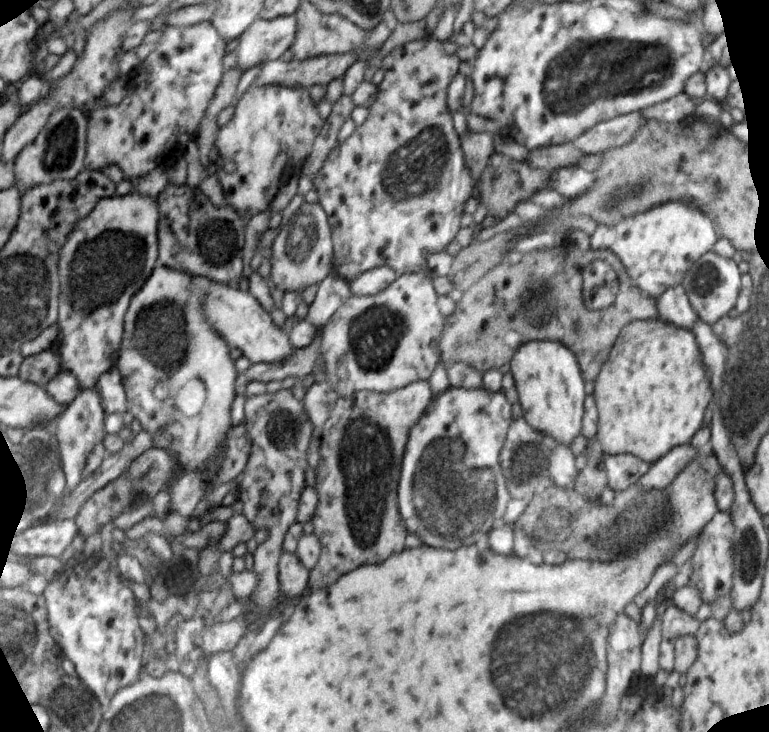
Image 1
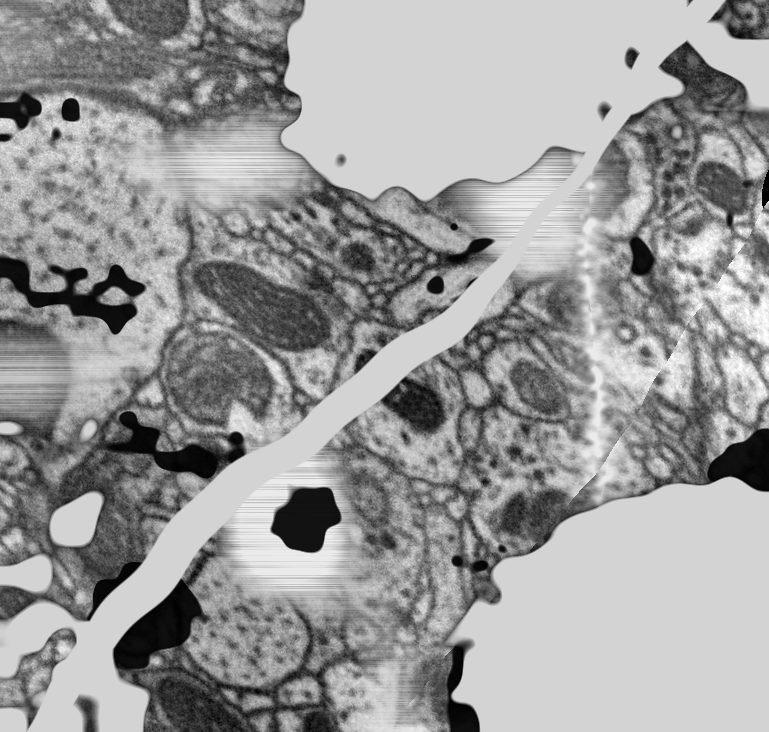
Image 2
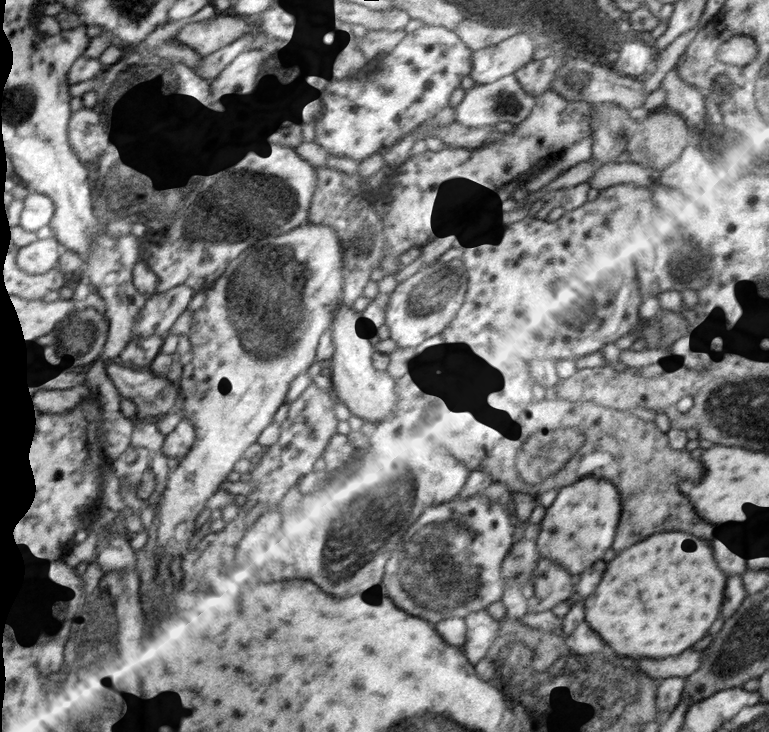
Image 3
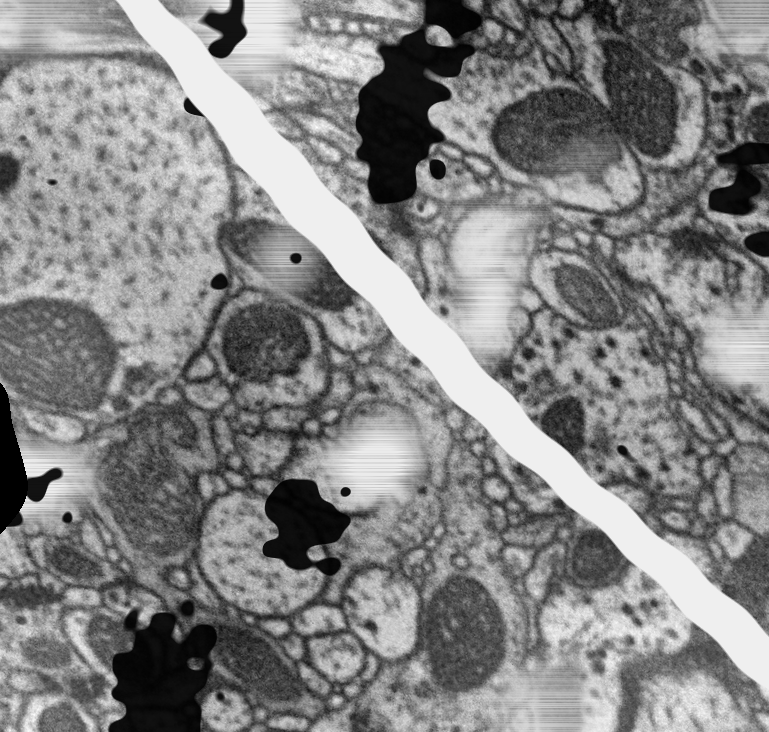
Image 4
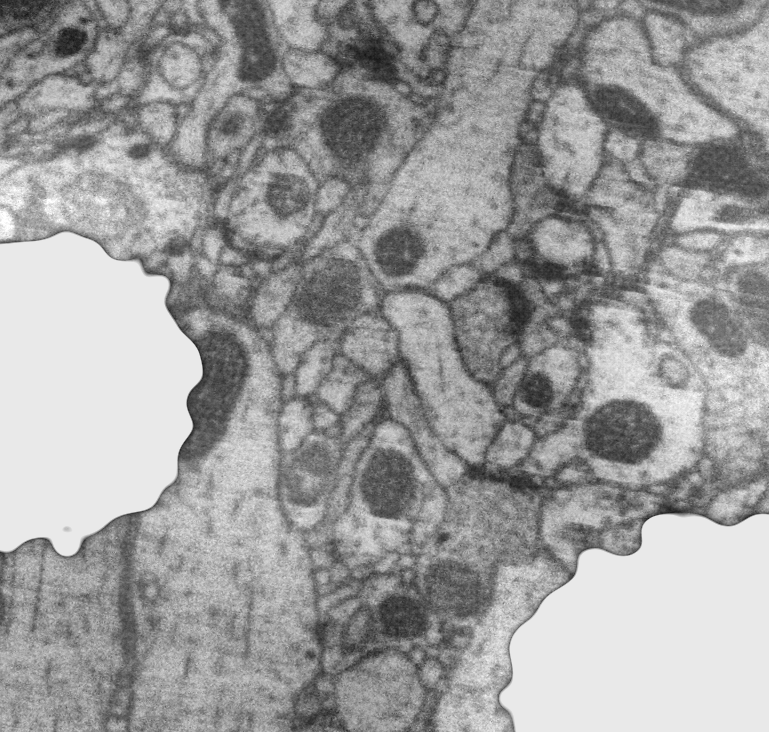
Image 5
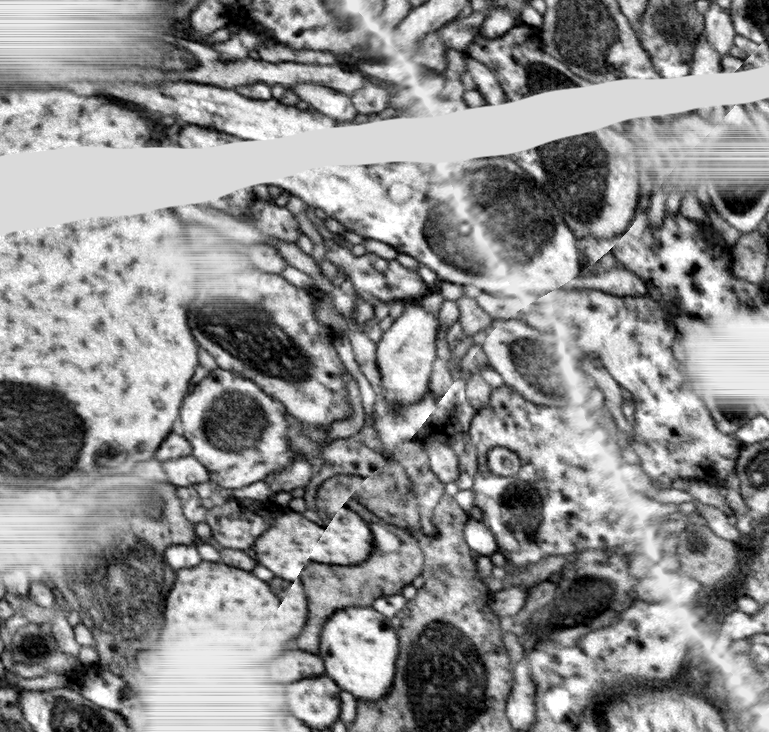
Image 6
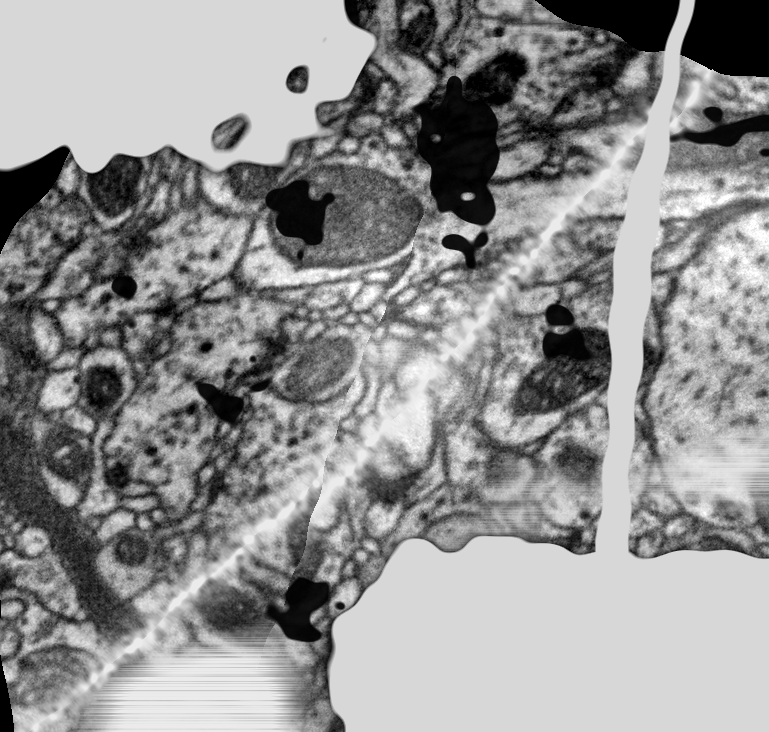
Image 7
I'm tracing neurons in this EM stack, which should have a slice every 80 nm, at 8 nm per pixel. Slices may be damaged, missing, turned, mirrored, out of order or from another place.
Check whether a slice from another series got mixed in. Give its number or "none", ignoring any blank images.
5

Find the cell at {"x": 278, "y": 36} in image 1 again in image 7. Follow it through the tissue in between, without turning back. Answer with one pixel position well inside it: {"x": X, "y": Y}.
{"x": 108, "y": 377}

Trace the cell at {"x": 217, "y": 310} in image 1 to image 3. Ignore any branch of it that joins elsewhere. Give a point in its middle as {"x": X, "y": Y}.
{"x": 369, "y": 393}

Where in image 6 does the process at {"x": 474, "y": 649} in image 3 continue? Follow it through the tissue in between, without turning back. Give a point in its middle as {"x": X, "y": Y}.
{"x": 186, "y": 472}

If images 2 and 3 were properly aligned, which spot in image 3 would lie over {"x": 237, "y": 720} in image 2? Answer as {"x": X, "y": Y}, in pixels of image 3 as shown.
{"x": 752, "y": 605}

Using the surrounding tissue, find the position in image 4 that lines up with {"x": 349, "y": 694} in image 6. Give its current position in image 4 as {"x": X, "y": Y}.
{"x": 371, "y": 648}

